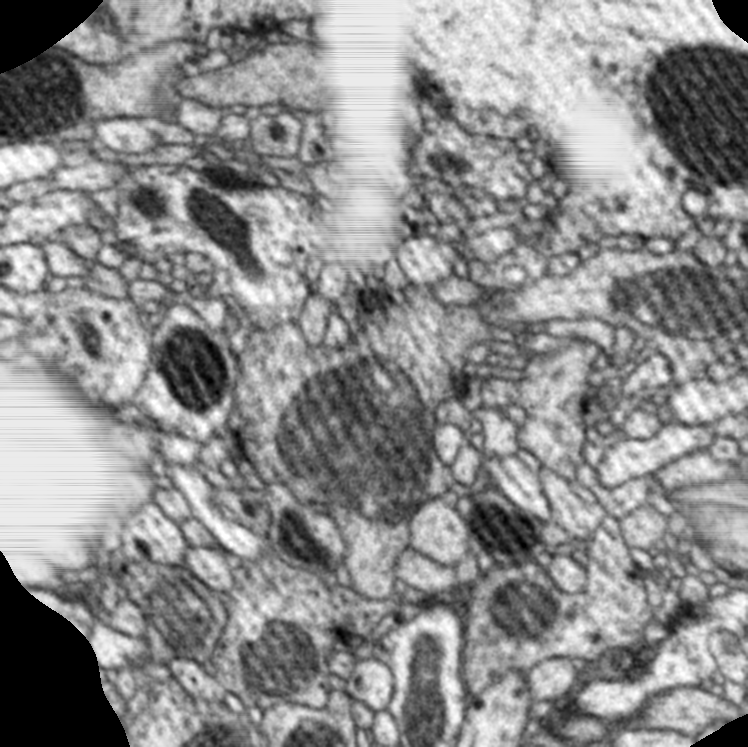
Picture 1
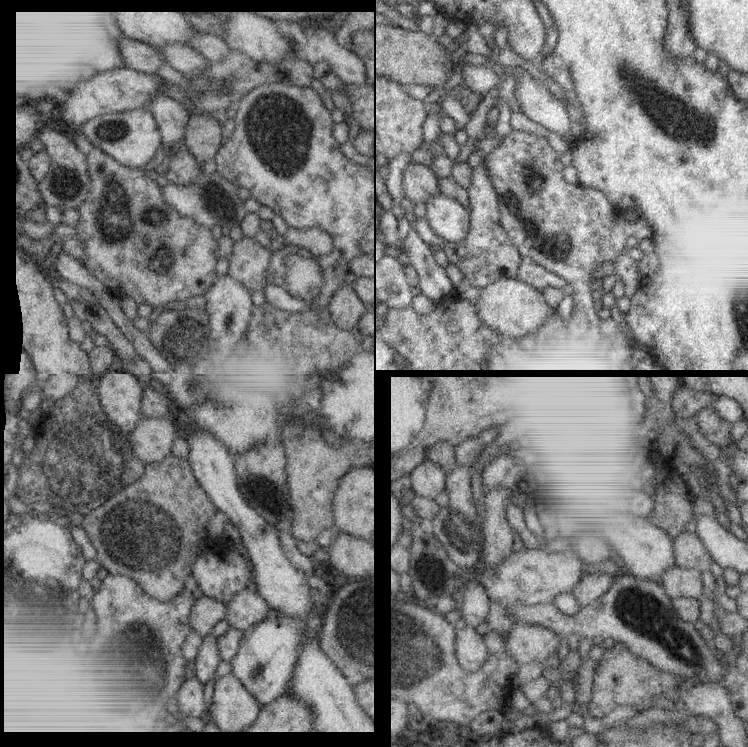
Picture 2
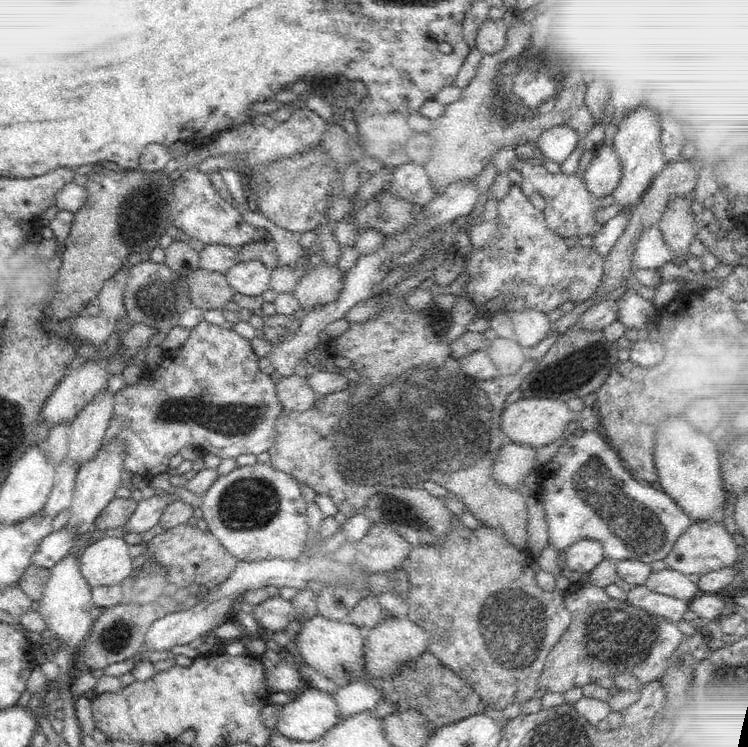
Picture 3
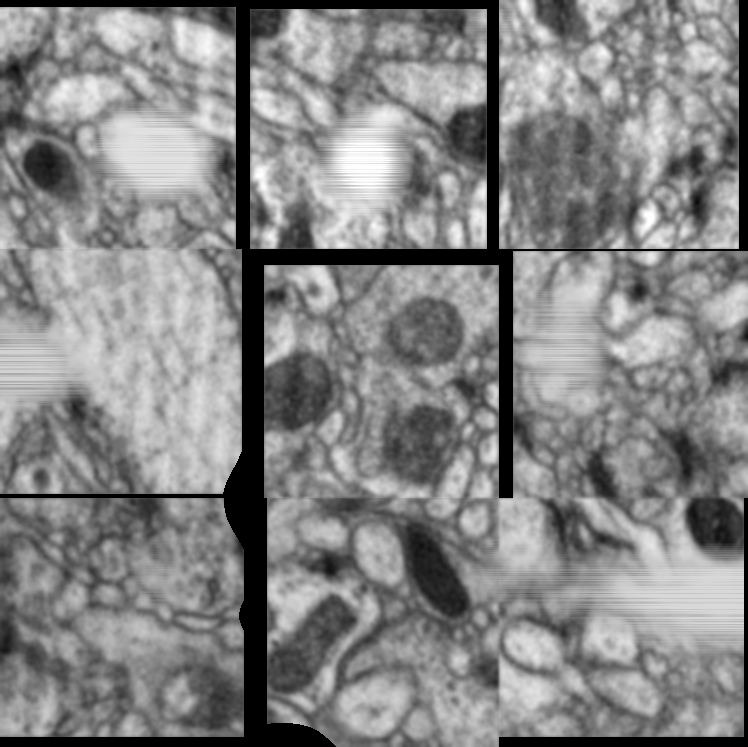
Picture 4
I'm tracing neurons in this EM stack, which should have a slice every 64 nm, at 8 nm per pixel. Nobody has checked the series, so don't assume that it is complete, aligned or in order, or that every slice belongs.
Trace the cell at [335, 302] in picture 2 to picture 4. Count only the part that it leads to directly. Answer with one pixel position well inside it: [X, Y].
[594, 62]

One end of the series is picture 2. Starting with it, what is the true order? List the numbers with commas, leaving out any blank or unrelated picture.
2, 1, 3, 4

